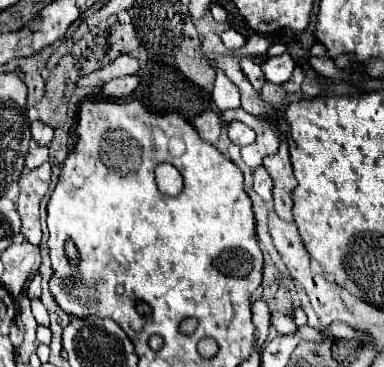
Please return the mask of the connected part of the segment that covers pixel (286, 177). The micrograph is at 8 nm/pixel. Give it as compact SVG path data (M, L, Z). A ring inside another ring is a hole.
M283 133L283 145L279 147L277 155L265 157L263 159L263 167L267 169L267 173L273 179L273 201L275 201L275 213L287 221L293 223L293 199L291 193L297 187L293 169L291 169L291 161L289 161L289 149L287 149L287 139Z

